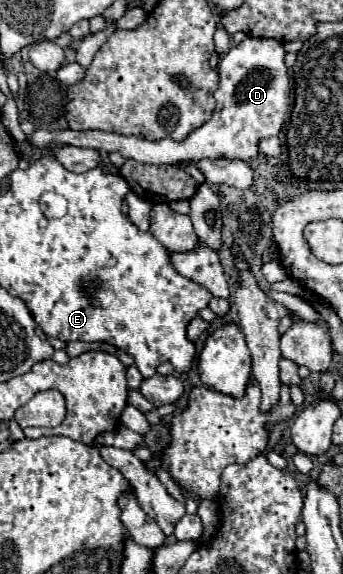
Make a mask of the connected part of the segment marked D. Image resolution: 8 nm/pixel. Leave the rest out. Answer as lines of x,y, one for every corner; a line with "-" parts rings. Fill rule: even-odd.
249,36
239,46
233,46
217,66
219,88
213,94
217,106
213,110
211,120
205,122
201,128
193,130
185,140
163,138
151,142
145,138
111,134
111,132
75,132
75,130
61,130
61,132
37,130
29,140
39,148
49,146
51,142
59,142
59,144
95,148
105,152
119,152
123,158
131,158
139,164
155,164
155,166
161,164
177,166
181,162
197,162
203,158
211,158
211,160
227,158
227,160
251,162
261,154
259,142
275,134
281,134
293,110
293,98
291,98
293,86
283,58
285,58
285,50
283,50
283,42
279,40

